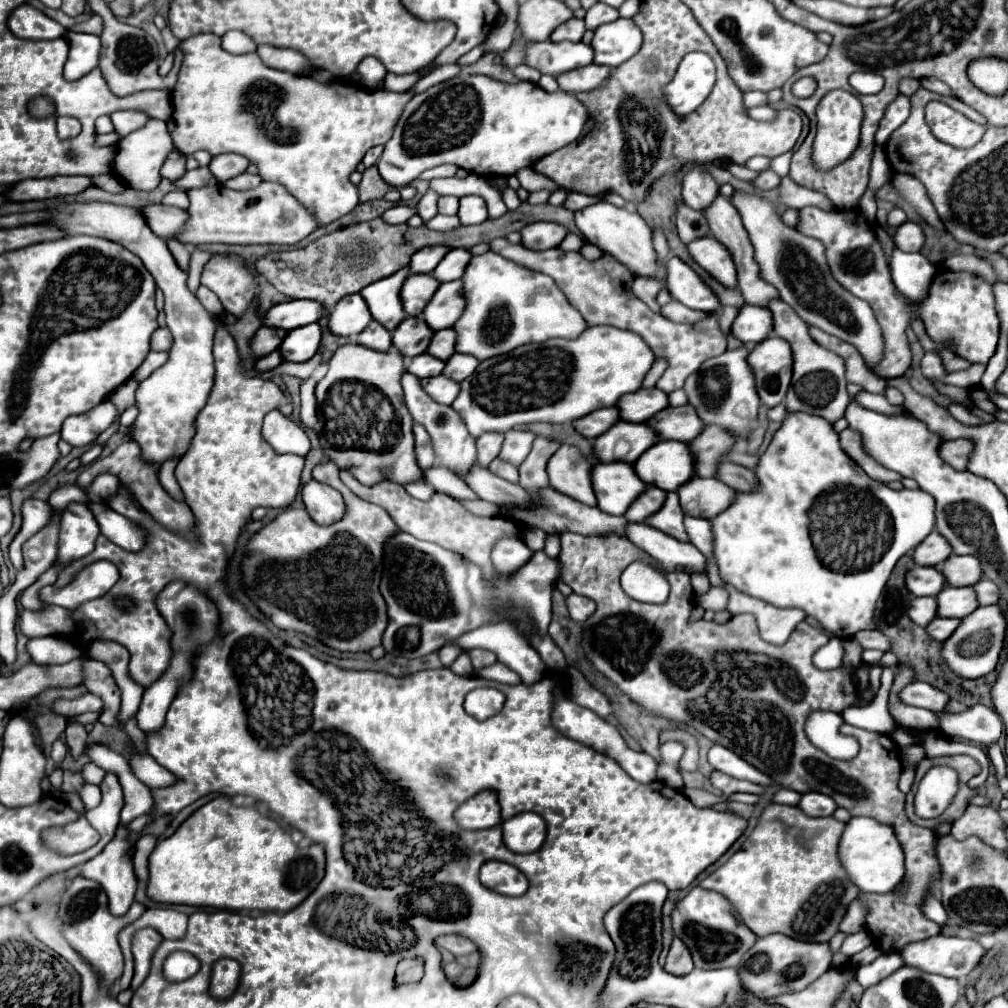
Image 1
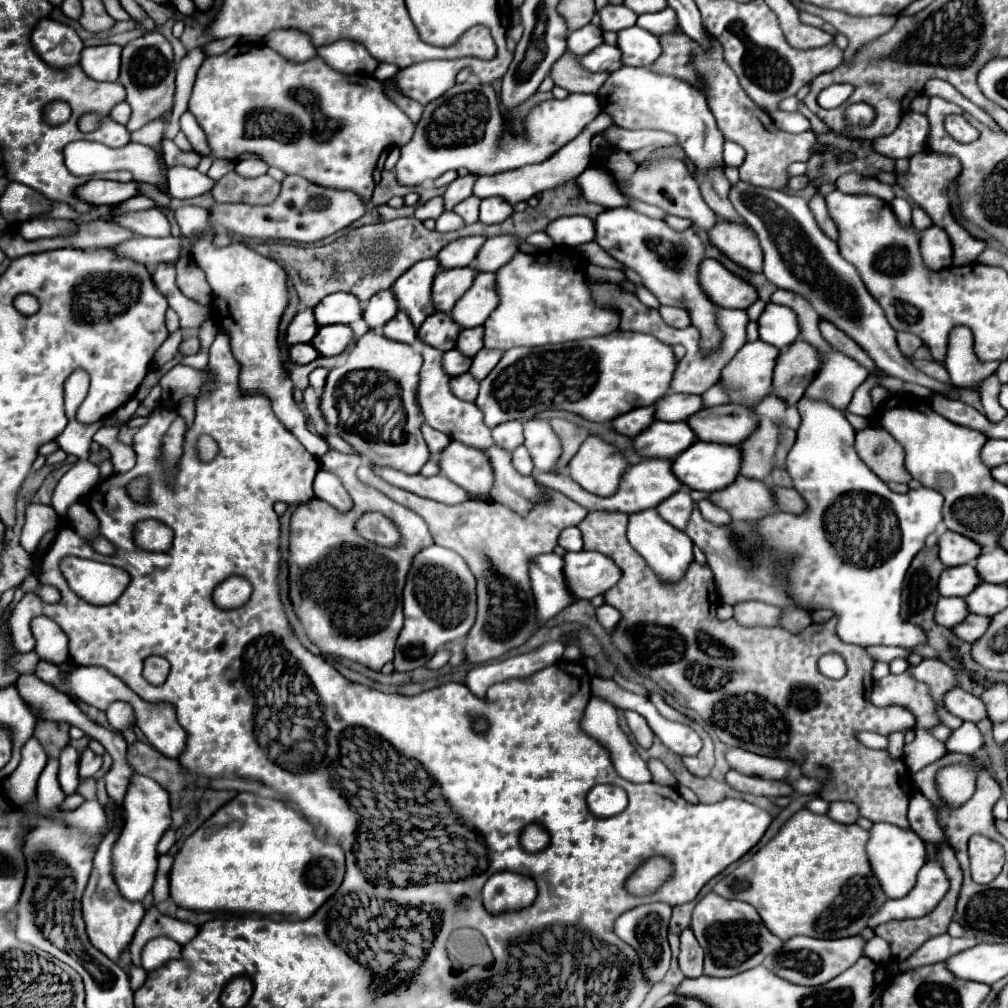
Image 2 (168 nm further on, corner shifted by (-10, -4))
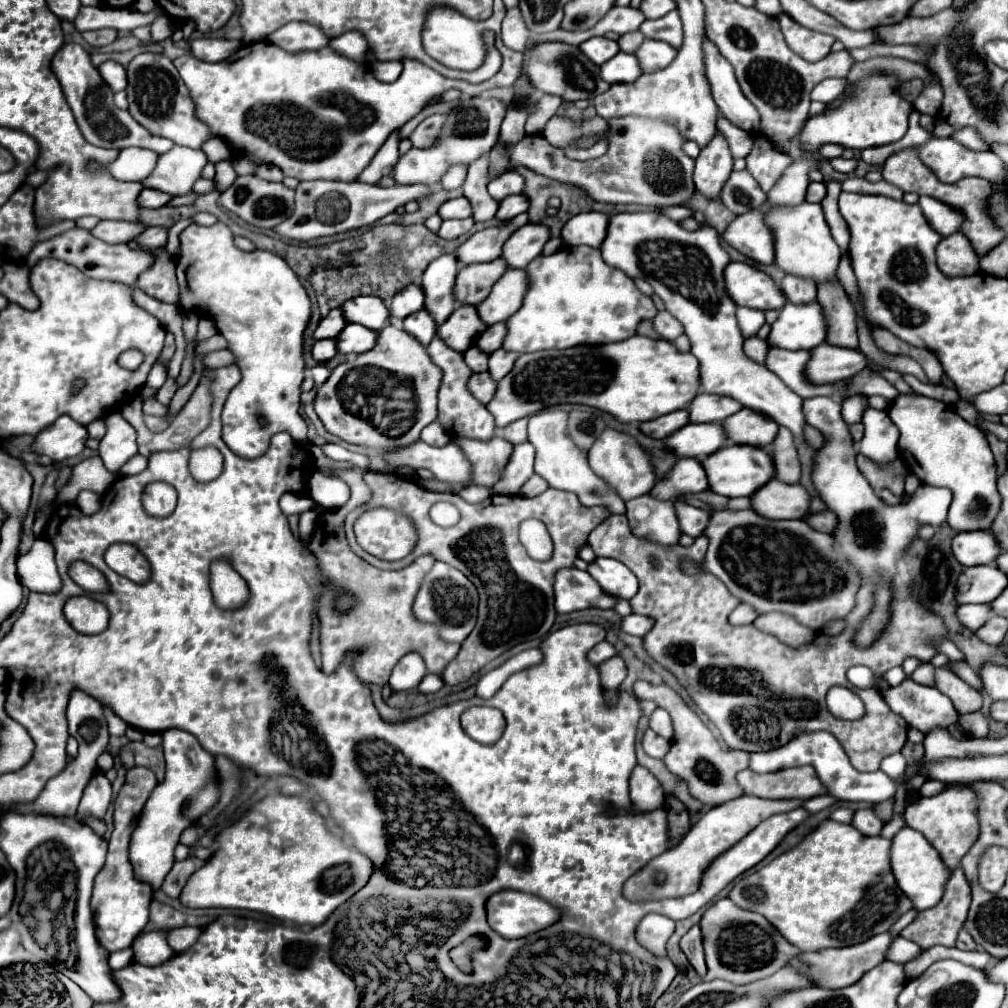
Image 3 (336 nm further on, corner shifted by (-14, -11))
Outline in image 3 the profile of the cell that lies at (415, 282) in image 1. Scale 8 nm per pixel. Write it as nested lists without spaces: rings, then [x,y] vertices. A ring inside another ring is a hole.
[[[496,258],[486,264],[472,264],[464,266],[458,272],[456,284],[454,284],[454,296],[456,304],[464,306],[478,306],[488,294],[492,284],[506,272],[506,262],[502,258]]]

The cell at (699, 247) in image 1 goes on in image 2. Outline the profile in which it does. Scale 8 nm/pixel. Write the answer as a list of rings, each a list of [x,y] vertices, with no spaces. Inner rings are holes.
[[[720,219],[708,235],[710,241],[734,263],[750,271],[762,271],[762,247],[750,225]]]

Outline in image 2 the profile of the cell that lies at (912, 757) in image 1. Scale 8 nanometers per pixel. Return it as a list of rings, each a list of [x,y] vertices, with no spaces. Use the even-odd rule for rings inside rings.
[[[964,721],[946,741],[946,747],[950,753],[974,755],[982,747],[982,733],[972,721]]]

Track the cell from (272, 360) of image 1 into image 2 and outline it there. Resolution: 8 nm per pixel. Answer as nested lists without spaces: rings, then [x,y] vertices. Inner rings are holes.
[[[298,343],[298,345],[292,345],[292,349],[290,349],[290,359],[294,361],[294,363],[310,363],[310,361],[314,361],[318,357],[318,351],[316,351],[316,347],[312,345],[312,343]]]

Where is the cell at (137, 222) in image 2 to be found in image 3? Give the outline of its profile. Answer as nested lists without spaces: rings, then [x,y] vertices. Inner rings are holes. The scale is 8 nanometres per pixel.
[[[102,220],[92,228],[92,234],[104,242],[118,244],[130,242],[138,234],[142,234],[148,226],[144,222],[126,222],[126,220]]]

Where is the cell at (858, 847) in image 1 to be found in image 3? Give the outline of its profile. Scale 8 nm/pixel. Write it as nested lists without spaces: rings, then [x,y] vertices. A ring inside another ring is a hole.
[[[904,826],[892,838],[890,866],[892,866],[892,874],[898,882],[898,888],[912,900],[916,910],[926,910],[926,908],[932,908],[940,902],[940,898],[944,894],[946,880],[950,878],[950,872],[946,870],[944,862],[940,860],[938,852],[932,848],[932,844],[918,830]]]

